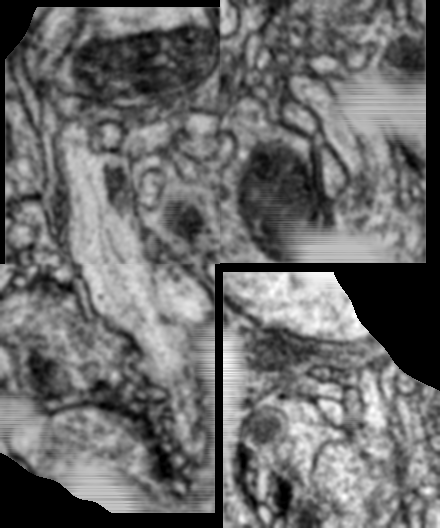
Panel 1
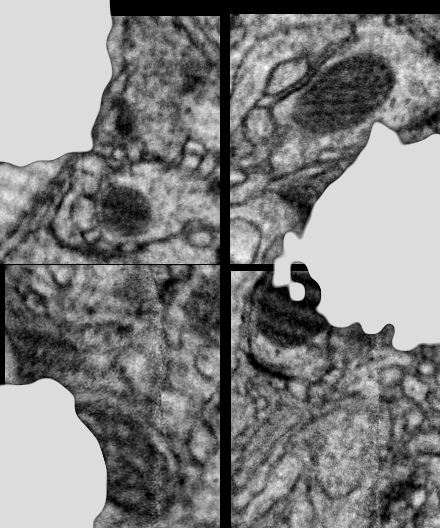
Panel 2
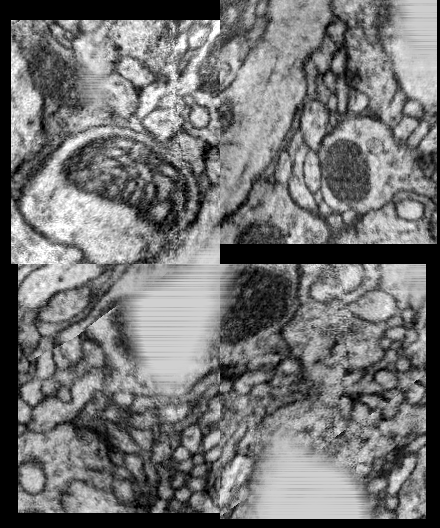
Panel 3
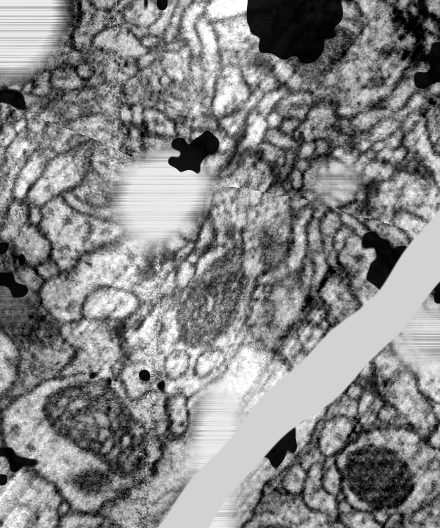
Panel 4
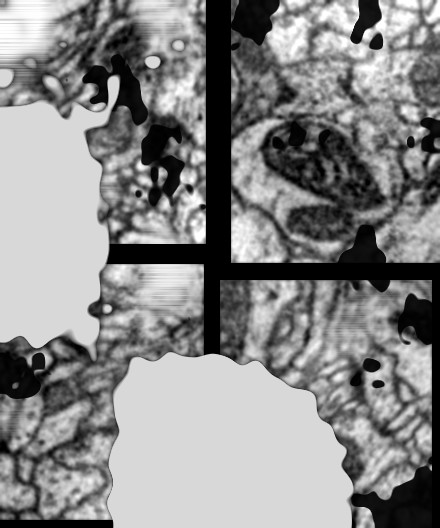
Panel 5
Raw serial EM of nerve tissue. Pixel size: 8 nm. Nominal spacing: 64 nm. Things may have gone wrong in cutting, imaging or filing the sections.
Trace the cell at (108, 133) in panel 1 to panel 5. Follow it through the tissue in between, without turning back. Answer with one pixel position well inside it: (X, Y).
(414, 157)

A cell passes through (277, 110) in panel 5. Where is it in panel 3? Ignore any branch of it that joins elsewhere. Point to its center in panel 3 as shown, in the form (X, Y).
(121, 95)

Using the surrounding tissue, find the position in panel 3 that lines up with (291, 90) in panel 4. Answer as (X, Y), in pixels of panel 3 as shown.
(132, 366)

